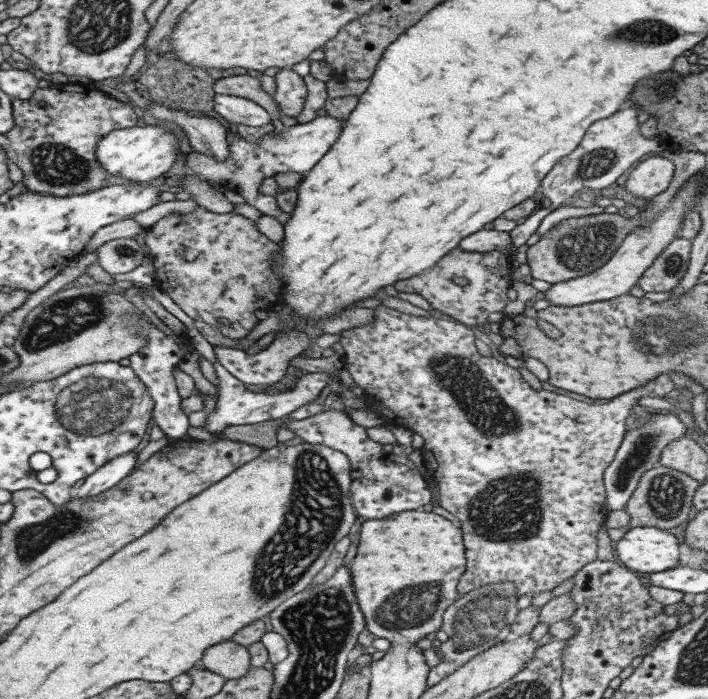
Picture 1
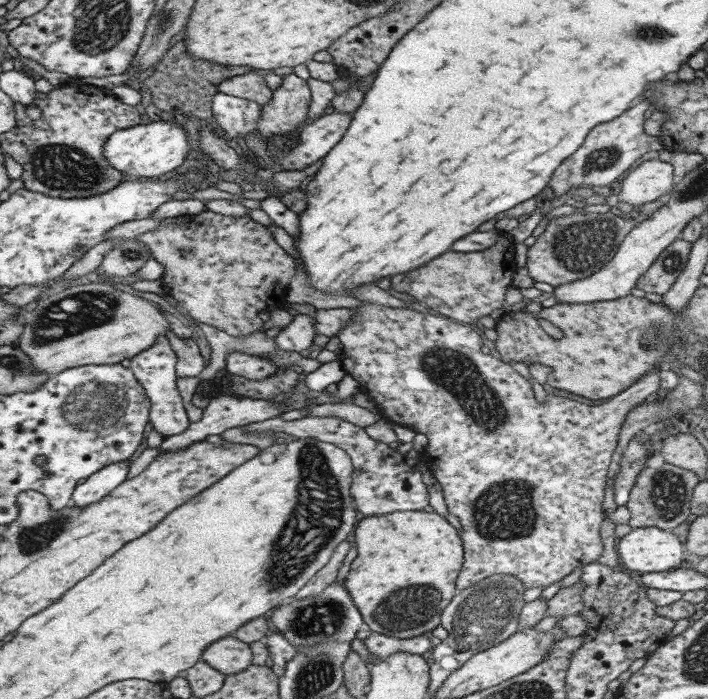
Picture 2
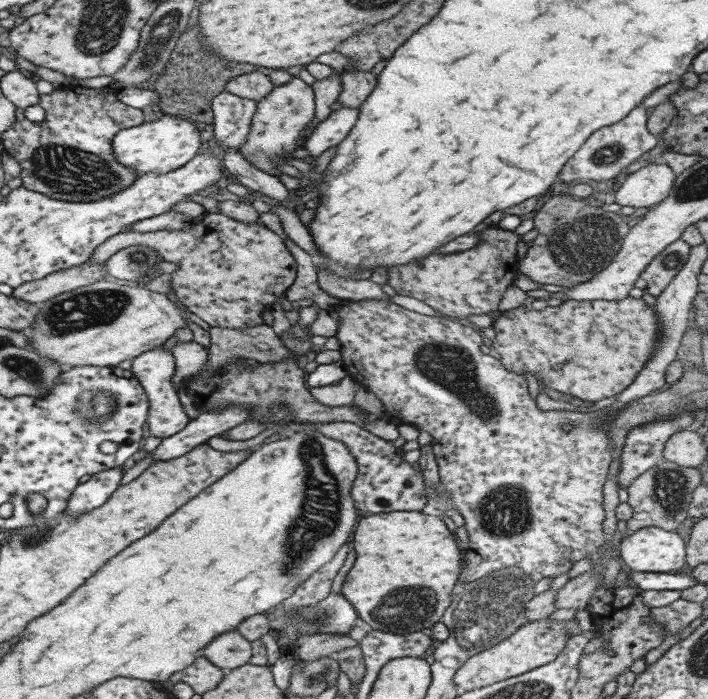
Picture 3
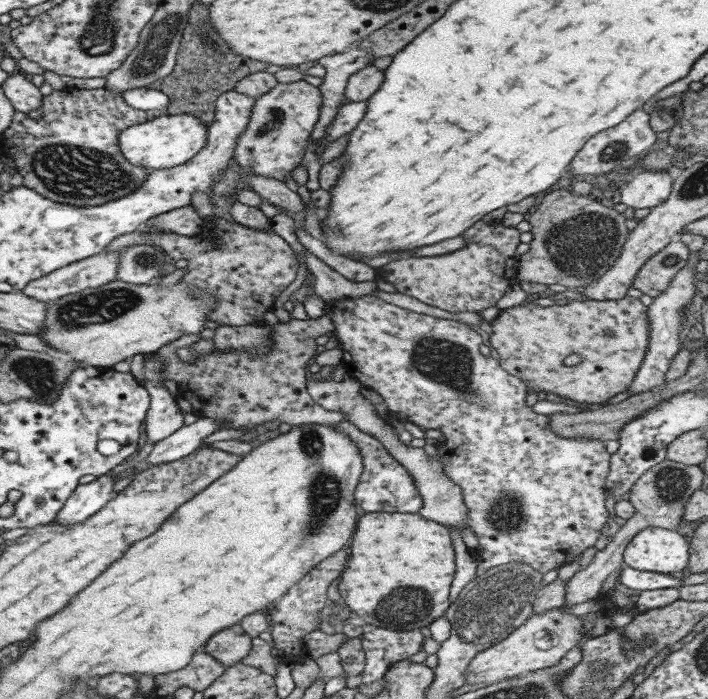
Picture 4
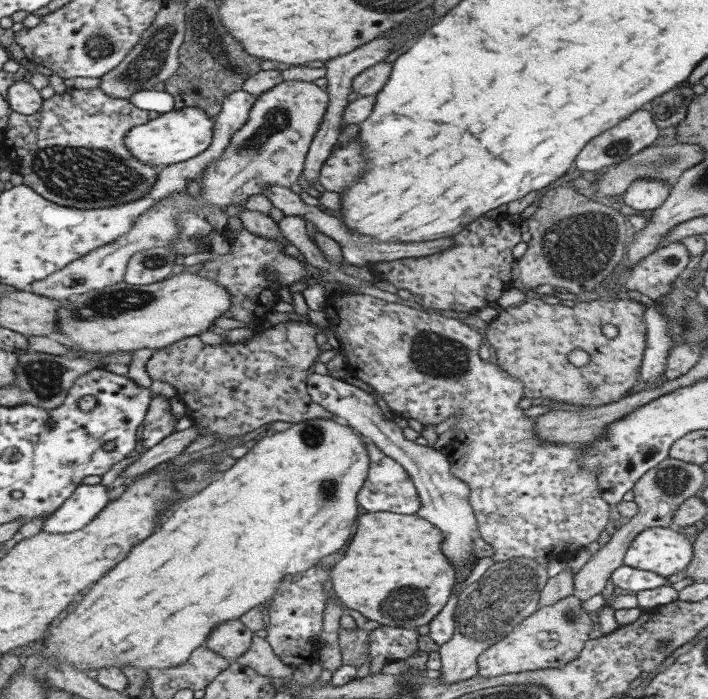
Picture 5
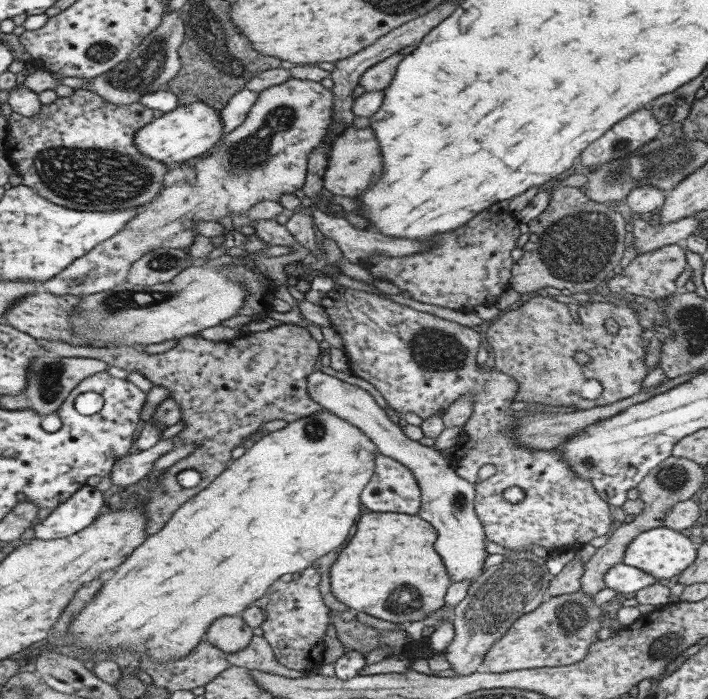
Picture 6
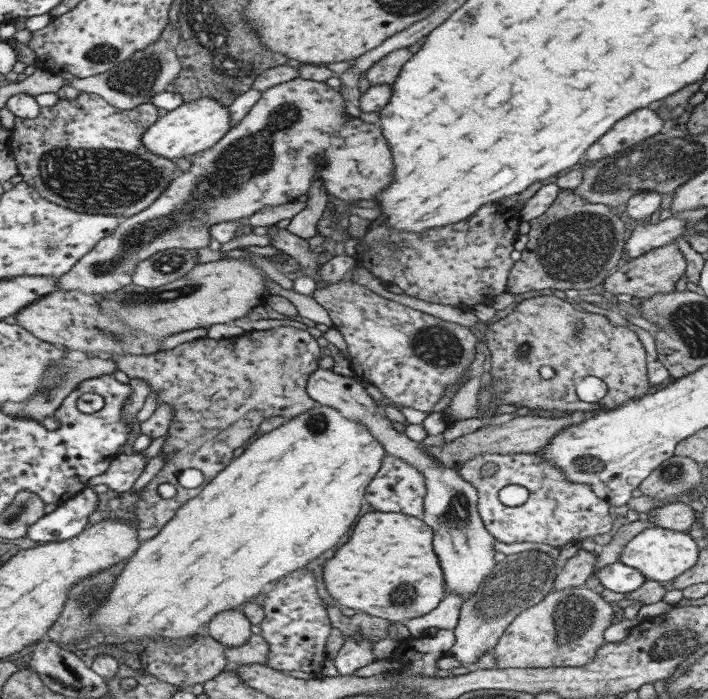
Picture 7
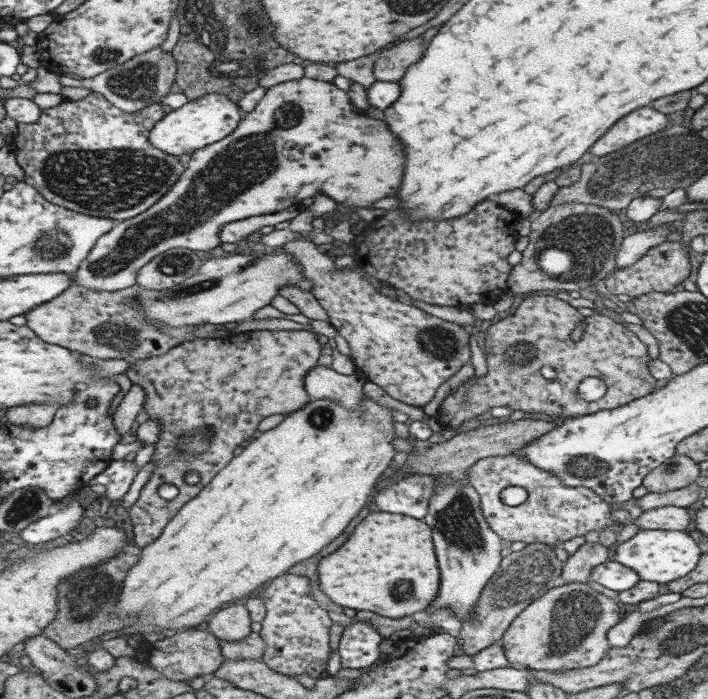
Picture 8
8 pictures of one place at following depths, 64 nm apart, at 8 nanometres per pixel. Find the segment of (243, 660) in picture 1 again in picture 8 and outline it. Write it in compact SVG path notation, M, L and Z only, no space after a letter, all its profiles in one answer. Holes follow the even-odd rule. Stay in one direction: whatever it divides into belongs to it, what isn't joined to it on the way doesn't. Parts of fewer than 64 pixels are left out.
M243 602L226 604L210 615L204 628L215 638L225 641L239 641L250 633L250 618Z

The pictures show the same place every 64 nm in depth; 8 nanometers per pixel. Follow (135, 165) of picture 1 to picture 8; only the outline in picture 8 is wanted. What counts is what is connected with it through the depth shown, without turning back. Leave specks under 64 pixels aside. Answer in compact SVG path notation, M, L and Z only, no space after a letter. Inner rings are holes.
M209 93L195 100L188 100L183 106L165 114L149 130L148 141L165 154L175 155L193 153L197 149L213 144L231 134L242 119L237 103L221 93Z

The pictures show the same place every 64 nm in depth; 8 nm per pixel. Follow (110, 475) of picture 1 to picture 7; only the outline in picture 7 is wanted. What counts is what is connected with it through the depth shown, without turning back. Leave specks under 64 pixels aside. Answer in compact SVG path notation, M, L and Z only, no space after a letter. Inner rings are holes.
M86 486L26 527L24 536L37 543L71 538L83 530L89 514L97 508L97 502L97 494Z

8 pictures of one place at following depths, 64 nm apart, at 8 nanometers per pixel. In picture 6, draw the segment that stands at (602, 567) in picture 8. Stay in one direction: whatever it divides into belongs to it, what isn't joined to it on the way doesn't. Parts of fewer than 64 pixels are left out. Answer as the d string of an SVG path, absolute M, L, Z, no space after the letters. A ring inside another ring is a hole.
M622 562L613 565L603 576L603 582L609 590L615 592L623 592L623 594L629 594L629 592L637 592L639 589L644 589L645 586L649 586L658 581L651 576L651 574L645 574L638 568L633 566L627 566Z

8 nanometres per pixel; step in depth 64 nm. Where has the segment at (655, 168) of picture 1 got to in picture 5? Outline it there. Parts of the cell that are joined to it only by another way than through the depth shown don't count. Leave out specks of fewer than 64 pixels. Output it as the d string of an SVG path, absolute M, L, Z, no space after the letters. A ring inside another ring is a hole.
M638 179L626 185L623 204L635 211L655 211L670 193L671 184L656 179Z

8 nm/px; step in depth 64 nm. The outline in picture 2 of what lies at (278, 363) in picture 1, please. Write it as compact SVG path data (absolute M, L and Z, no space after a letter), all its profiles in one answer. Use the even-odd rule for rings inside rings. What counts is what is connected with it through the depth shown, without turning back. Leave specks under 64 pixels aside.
M297 314L292 321L274 337L279 349L295 351L300 354L313 352L313 318L307 314ZM233 352L225 356L225 370L247 379L263 379L265 375L271 375L277 371L277 367L267 358L249 356L239 352Z

